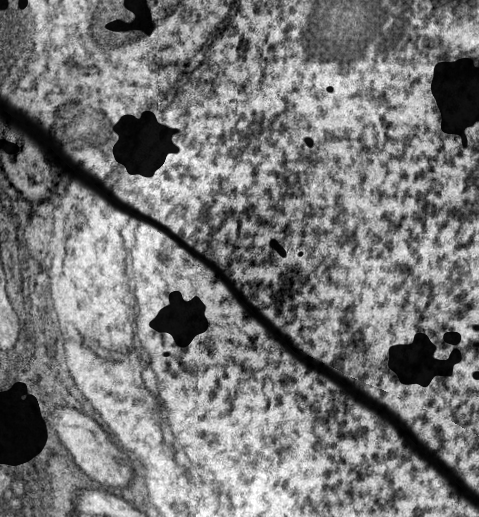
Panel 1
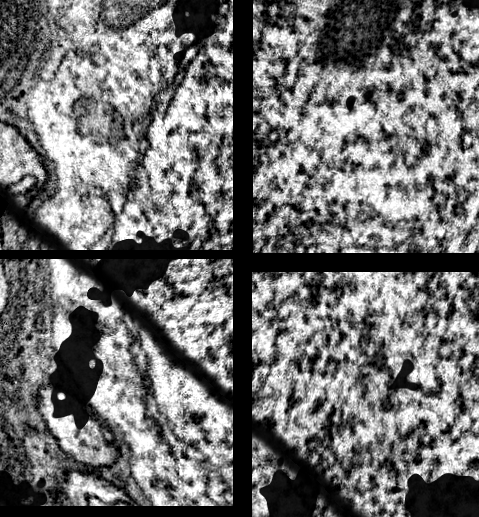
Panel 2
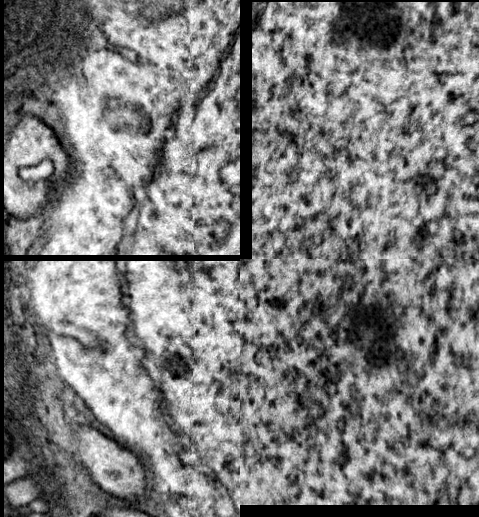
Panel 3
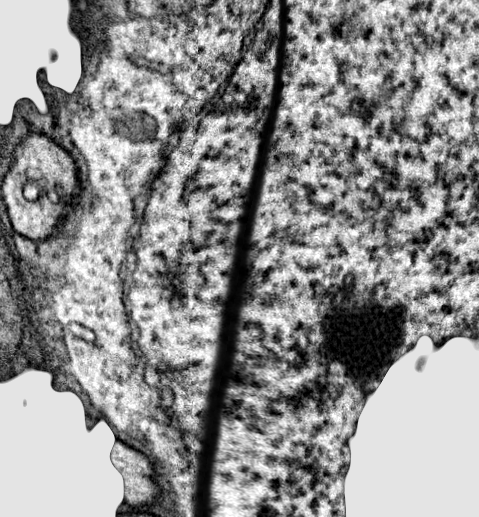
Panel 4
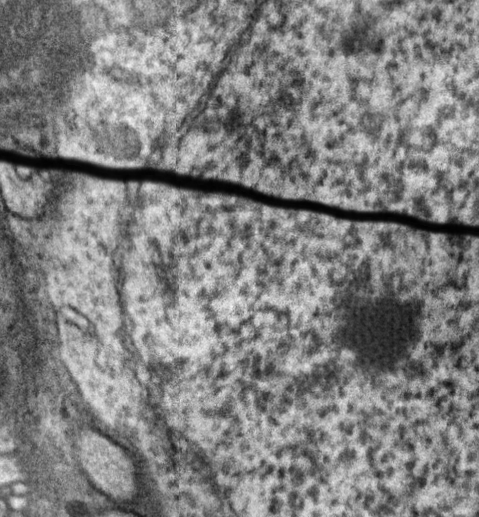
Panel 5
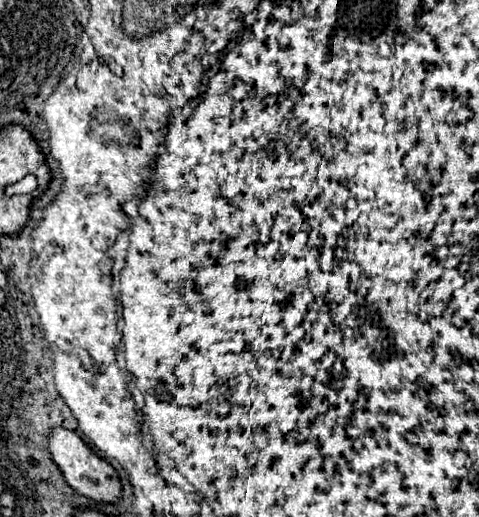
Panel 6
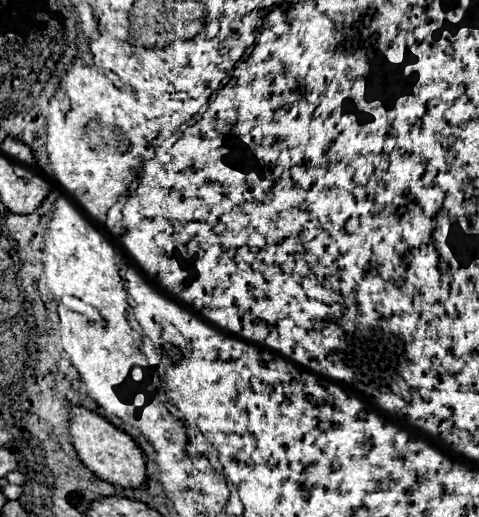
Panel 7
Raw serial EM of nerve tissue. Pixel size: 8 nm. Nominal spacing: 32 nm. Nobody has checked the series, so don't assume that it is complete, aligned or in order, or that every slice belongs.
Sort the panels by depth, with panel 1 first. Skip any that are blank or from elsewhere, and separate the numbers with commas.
1, 2, 6, 3, 7, 5, 4

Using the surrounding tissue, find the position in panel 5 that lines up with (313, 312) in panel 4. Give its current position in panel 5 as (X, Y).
(330, 299)

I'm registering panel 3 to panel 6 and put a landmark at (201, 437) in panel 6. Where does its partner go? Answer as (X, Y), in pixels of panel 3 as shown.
(215, 416)

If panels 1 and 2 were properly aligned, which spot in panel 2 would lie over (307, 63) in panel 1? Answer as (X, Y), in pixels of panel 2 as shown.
(319, 73)

